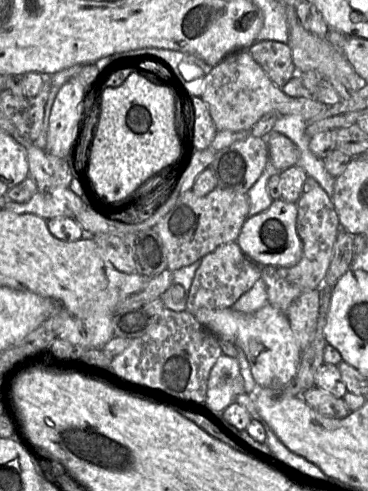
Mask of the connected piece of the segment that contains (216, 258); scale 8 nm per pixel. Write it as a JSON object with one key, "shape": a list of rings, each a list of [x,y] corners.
{"shape":[[[237,241],[223,244],[201,259],[200,267],[196,271],[190,288],[186,311],[195,314],[201,308],[231,308],[244,293],[252,288],[261,275],[262,267],[243,253]]]}

